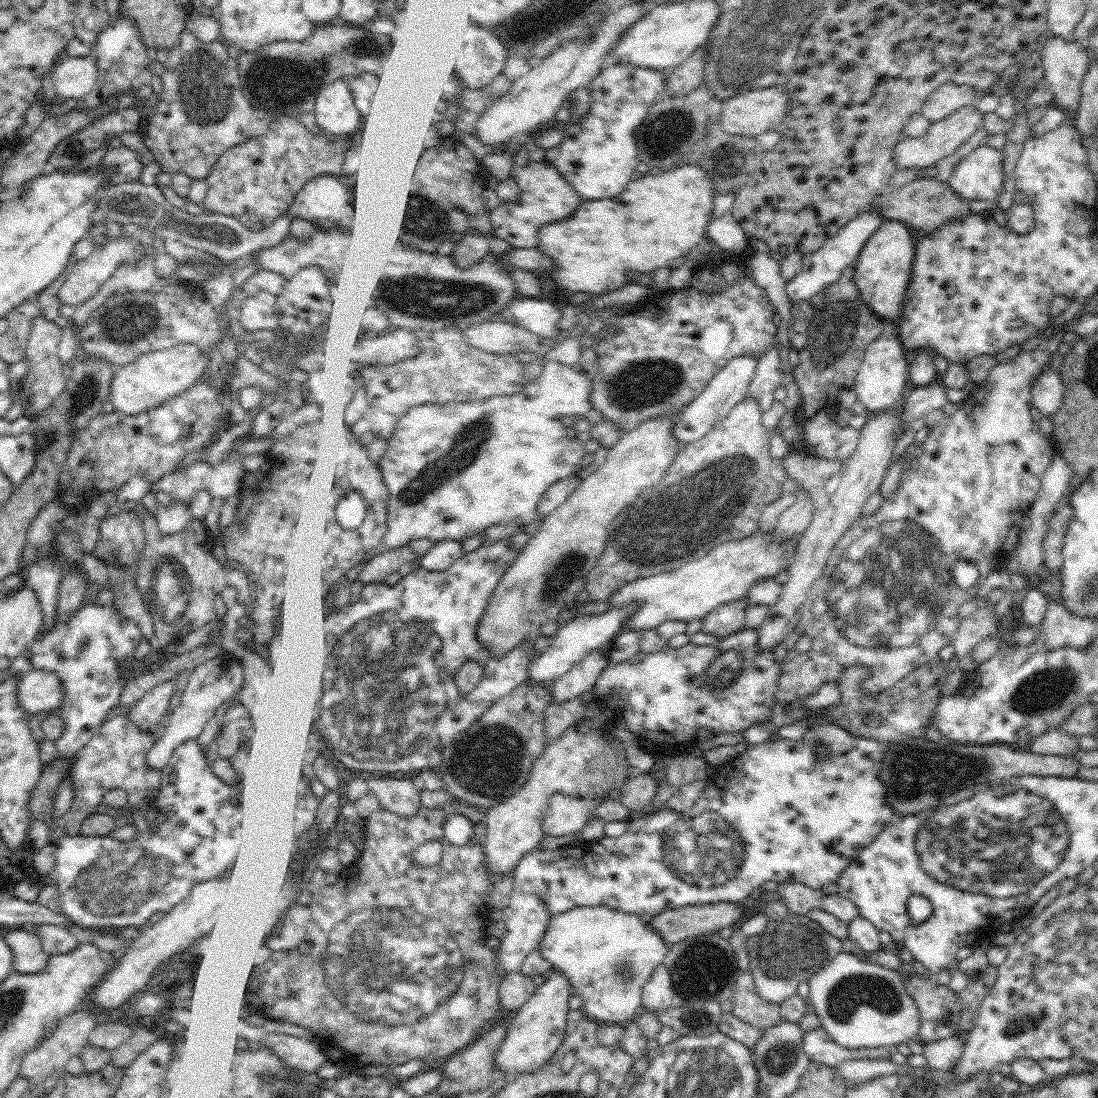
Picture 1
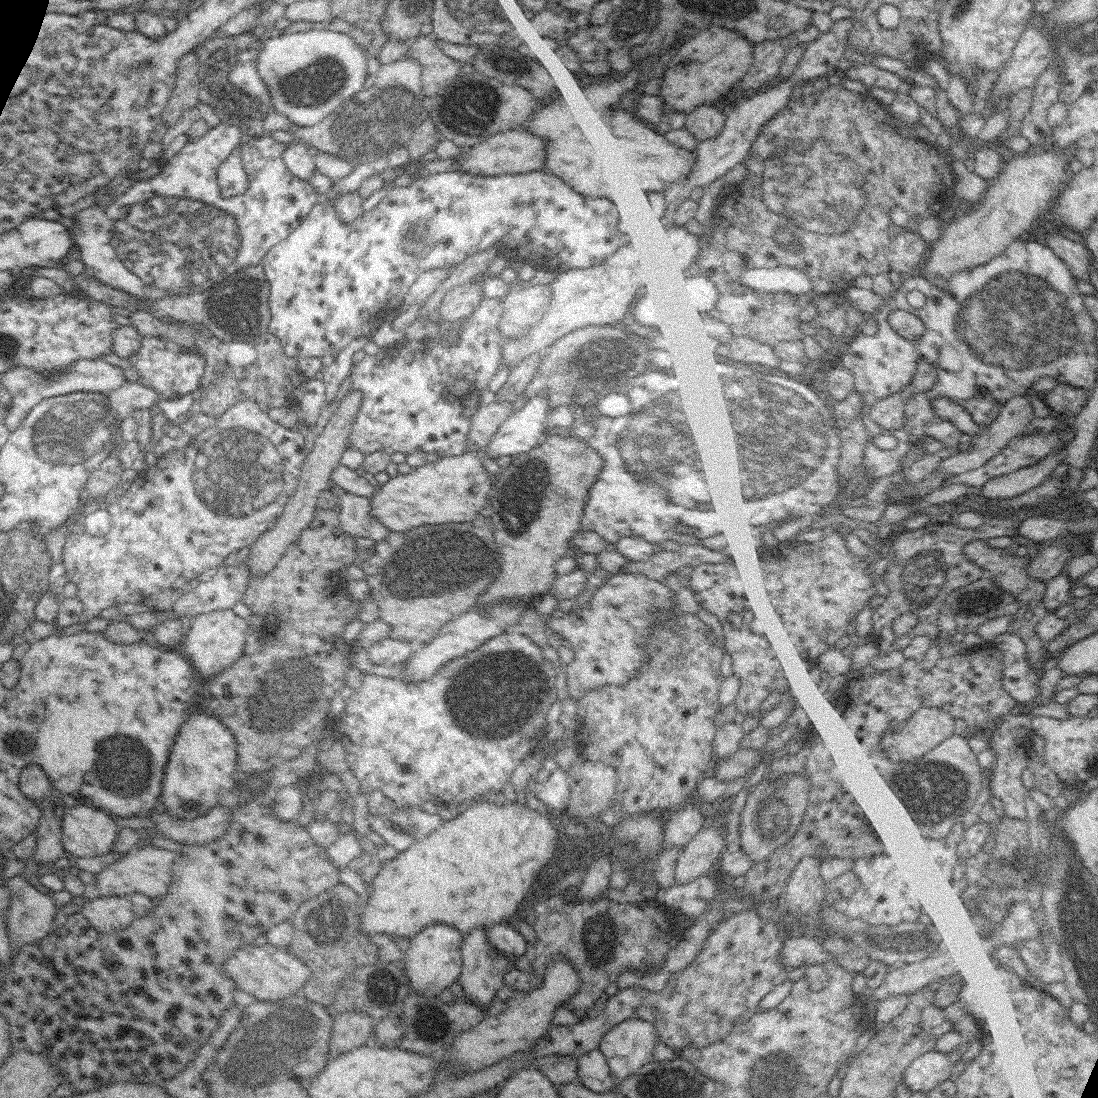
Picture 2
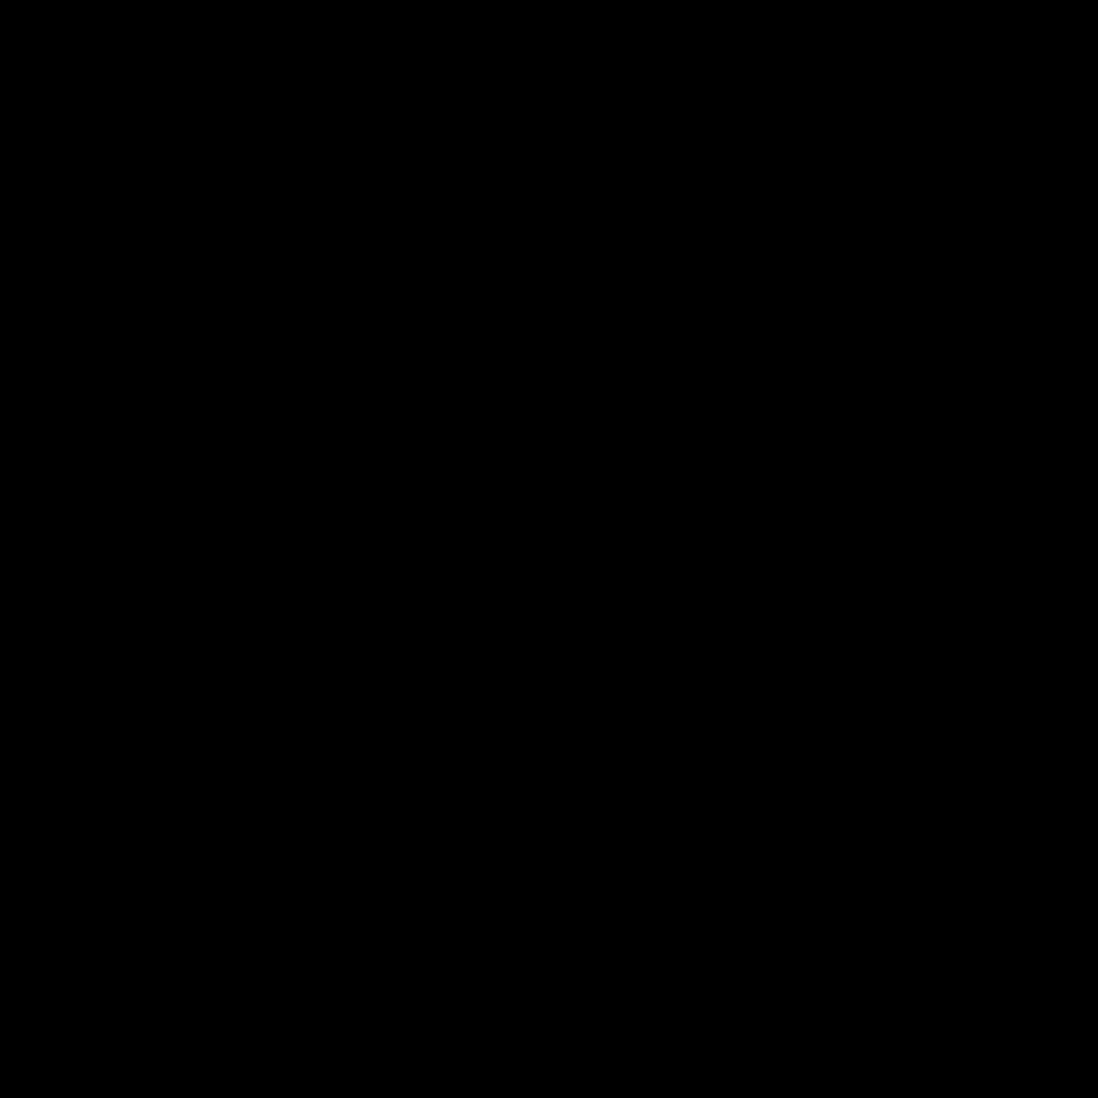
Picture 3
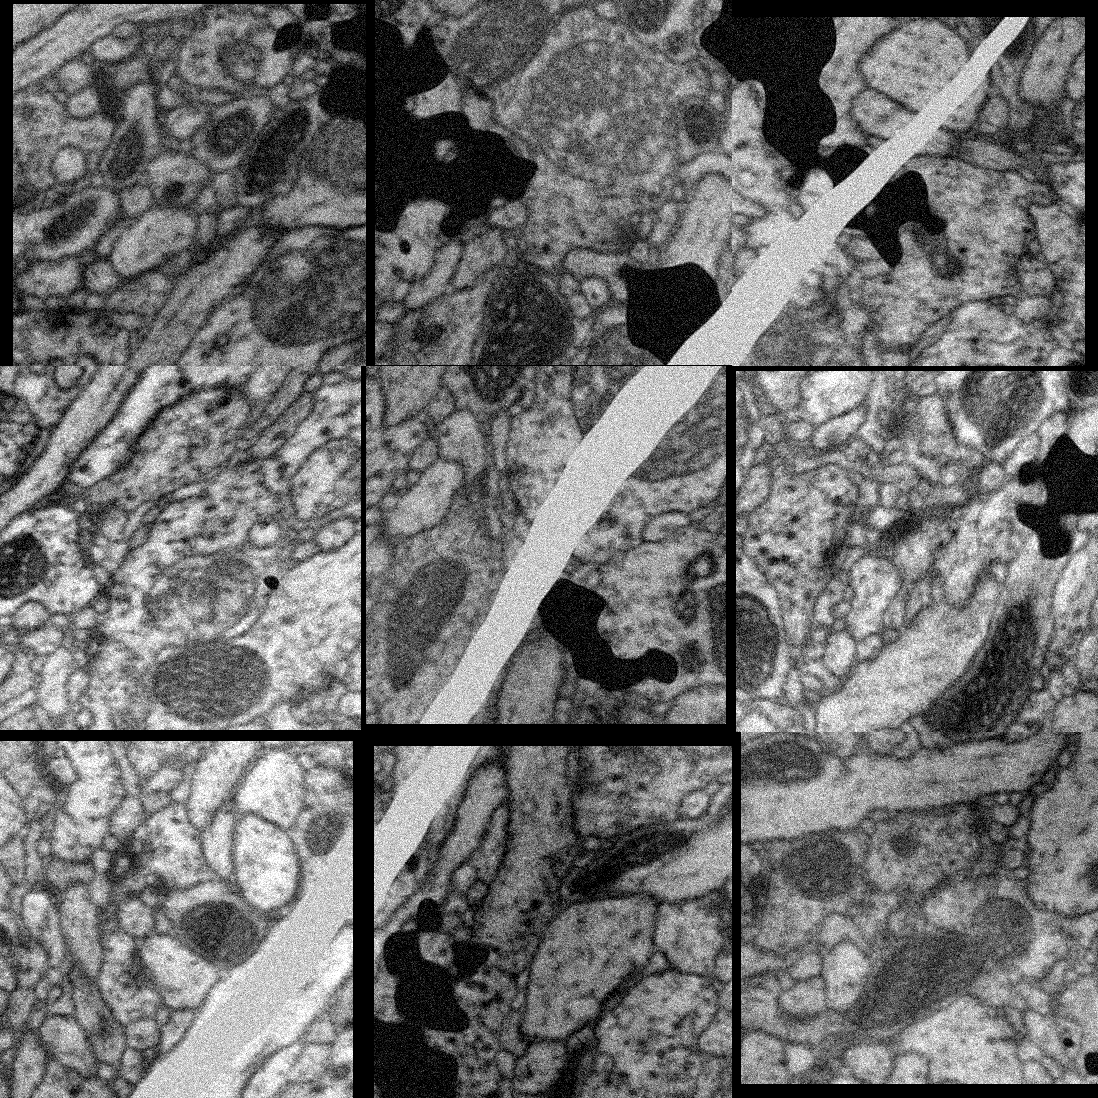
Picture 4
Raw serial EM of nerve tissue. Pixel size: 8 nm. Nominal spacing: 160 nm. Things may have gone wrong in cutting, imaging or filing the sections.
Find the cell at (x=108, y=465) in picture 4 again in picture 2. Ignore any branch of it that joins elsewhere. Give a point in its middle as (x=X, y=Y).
(x=323, y=285)

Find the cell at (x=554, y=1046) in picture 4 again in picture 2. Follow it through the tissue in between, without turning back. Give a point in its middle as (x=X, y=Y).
(x=264, y=971)

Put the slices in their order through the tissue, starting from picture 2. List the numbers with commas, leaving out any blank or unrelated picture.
2, 1, 4

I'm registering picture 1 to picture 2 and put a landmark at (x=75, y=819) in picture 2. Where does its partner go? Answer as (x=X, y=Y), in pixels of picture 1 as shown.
(x=978, y=183)

